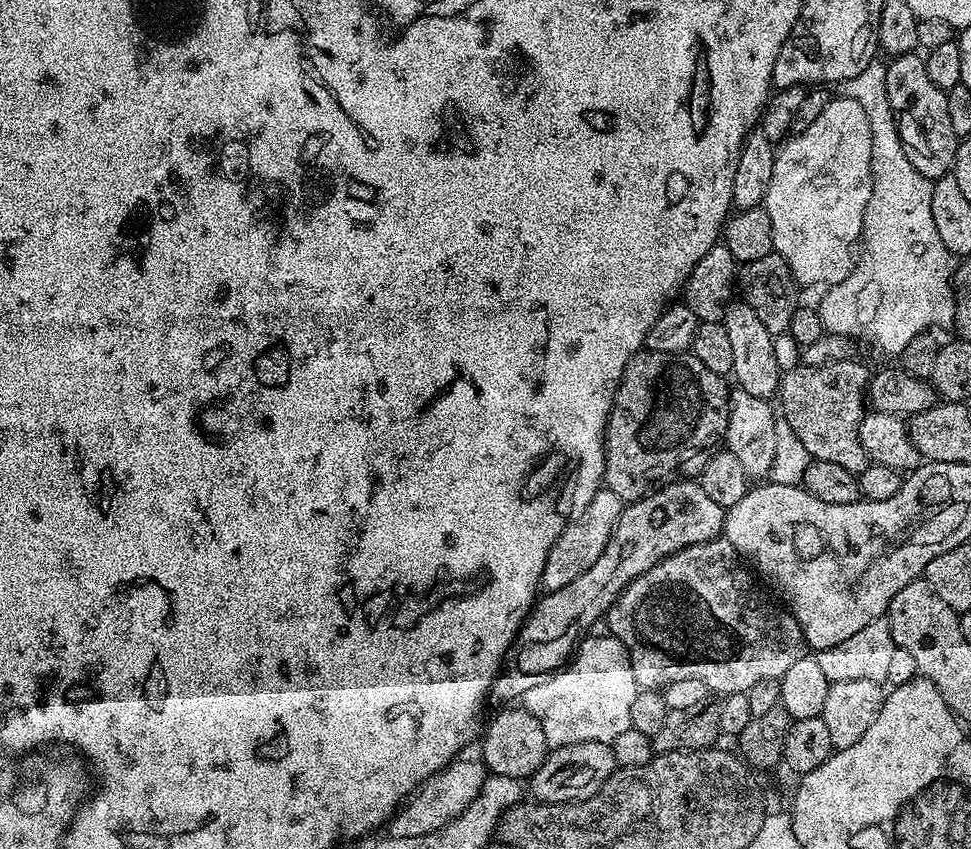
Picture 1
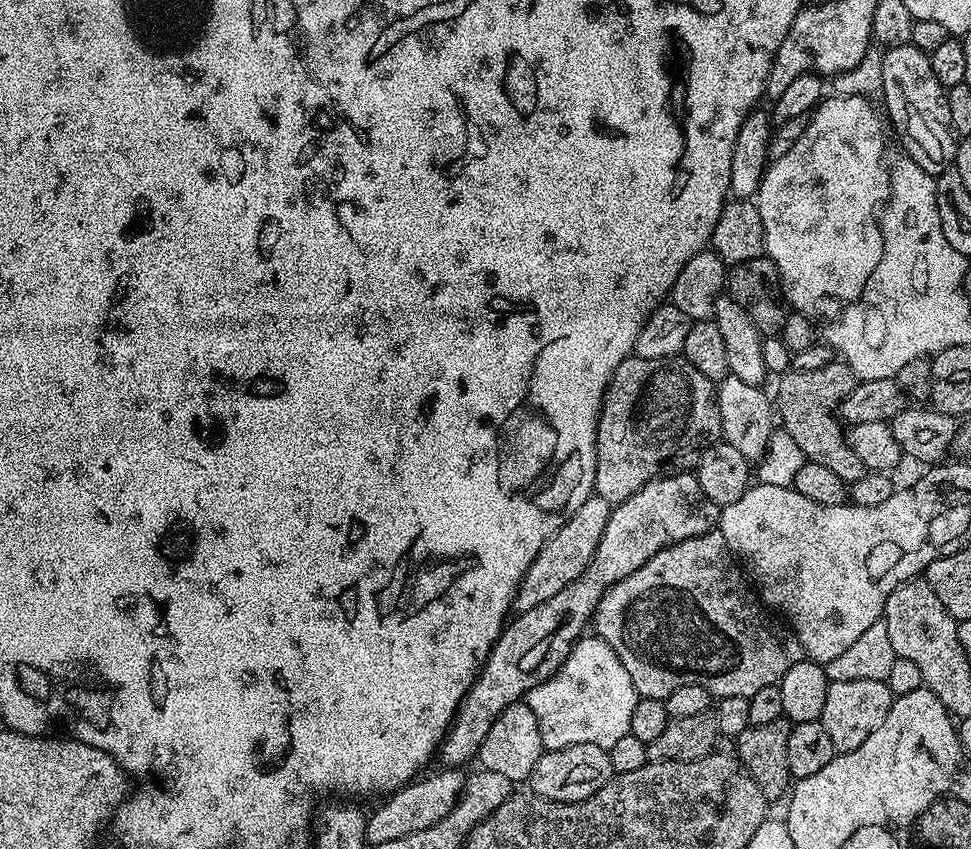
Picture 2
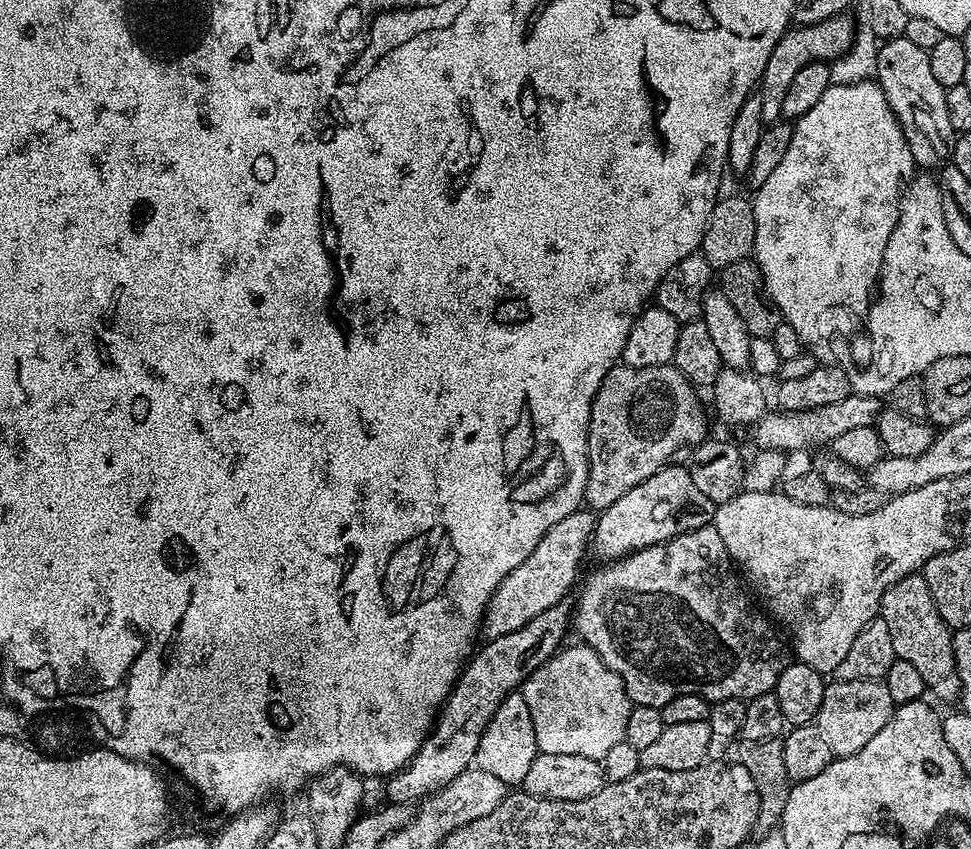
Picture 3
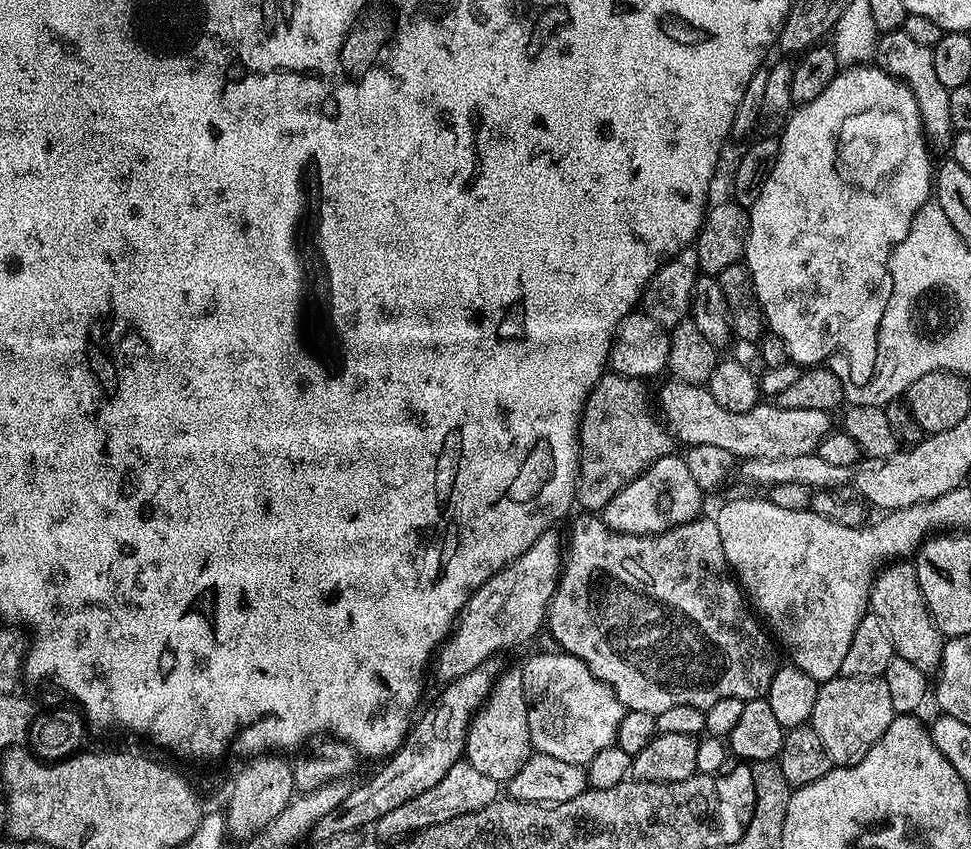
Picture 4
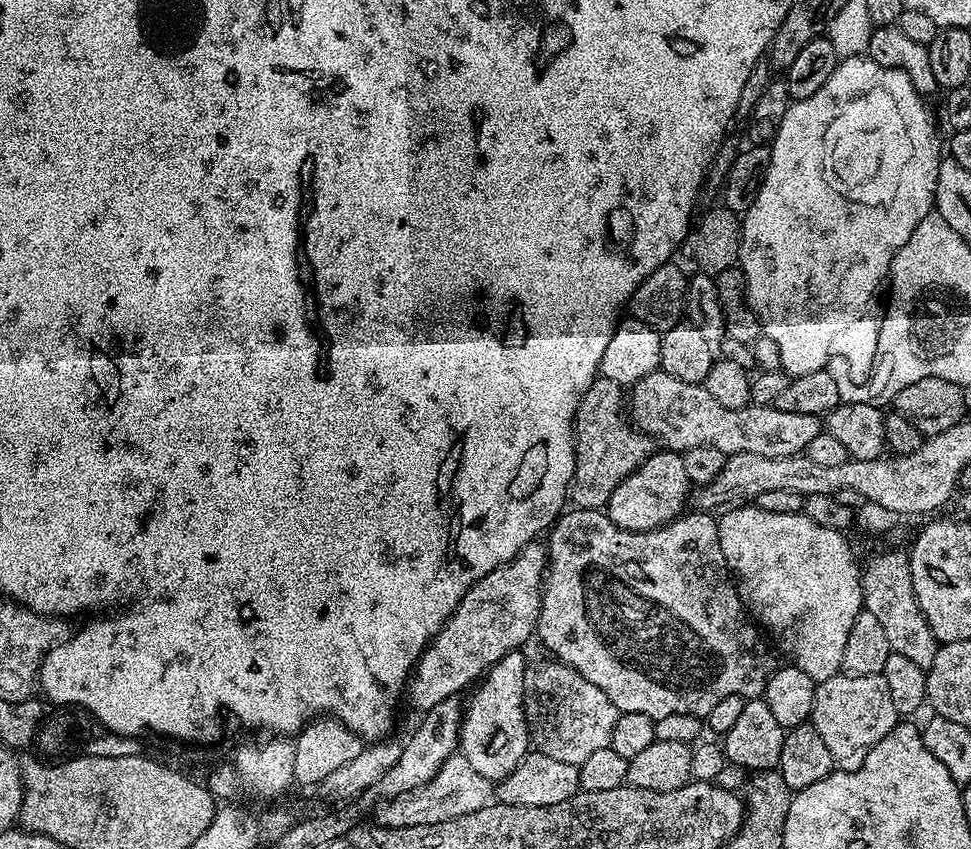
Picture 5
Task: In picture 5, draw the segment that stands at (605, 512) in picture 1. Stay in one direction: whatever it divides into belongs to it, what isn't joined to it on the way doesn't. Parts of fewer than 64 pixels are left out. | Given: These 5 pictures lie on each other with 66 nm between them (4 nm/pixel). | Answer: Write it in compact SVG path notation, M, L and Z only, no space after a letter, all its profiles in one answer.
M533 542L524 547L521 552L515 556L509 564L502 564L499 568L496 568L490 574L486 574L486 578L482 578L478 583L475 584L472 589L462 598L462 602L454 609L452 616L440 627L440 632L436 635L436 639L424 649L424 653L421 654L420 660L416 663L414 671L411 673L410 679L406 685L406 696L407 699L412 699L412 704L416 708L420 708L421 713L426 713L431 710L434 706L438 706L438 702L442 702L446 698L455 696L462 692L462 688L466 687L471 680L477 681L480 677L483 677L487 673L488 669L492 665L497 664L508 652L515 652L523 649L524 643L528 639L533 639L536 623L540 617L540 597L544 591L544 581L546 579L546 573L548 570L548 549L543 543Z

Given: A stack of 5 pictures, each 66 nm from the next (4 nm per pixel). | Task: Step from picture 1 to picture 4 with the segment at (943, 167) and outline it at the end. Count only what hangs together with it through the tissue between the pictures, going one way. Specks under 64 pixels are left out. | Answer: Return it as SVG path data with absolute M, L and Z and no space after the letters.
M903 30L885 32L876 41L876 54L874 57L875 67L888 72L900 83L912 92L912 97L918 108L920 115L920 126L926 144L933 153L947 153L952 147L954 133L950 122L950 98L948 89L938 82L938 77L934 70L934 58L932 49L922 46L918 42L913 42Z

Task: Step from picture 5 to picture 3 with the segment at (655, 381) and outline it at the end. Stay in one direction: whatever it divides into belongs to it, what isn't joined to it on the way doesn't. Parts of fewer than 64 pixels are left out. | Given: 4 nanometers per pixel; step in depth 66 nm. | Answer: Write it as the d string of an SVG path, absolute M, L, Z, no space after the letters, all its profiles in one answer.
M849 394L842 402L830 402L826 406L818 406L807 412L785 412L780 416L765 414L751 429L752 436L756 439L756 448L763 450L774 448L777 452L791 454L808 448L811 444L831 445L838 434L846 434L846 430L871 428L882 411L882 400L879 396L862 396Z

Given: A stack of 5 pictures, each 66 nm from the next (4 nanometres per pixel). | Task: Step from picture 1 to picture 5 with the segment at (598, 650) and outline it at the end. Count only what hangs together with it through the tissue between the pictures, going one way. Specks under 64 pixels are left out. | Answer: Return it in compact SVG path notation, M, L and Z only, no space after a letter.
M557 660L549 661L529 665L524 670L524 717L529 741L535 751L579 767L595 751L608 747L619 712L610 698L584 675L578 674L576 668Z

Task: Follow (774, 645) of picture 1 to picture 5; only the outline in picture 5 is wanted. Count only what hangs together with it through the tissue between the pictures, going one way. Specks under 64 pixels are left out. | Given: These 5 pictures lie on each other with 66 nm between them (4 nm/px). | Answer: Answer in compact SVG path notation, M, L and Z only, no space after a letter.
M573 507L561 514L547 533L548 570L544 581L544 591L540 597L540 617L536 623L535 635L538 640L540 636L541 642L553 652L551 655L557 661L576 668L578 674L584 675L594 686L598 686L599 690L610 698L610 702L619 713L646 714L655 721L666 718L666 714L690 714L706 718L710 710L714 710L714 706L722 702L722 698L763 697L768 680L774 671L773 649L762 635L761 629L750 619L744 607L744 601L741 600L733 577L728 571L728 563L720 549L720 525L717 517L704 510L690 512L677 516L670 523L663 524L661 528L655 528L649 532L631 532L618 527L608 516L607 511L599 508Z

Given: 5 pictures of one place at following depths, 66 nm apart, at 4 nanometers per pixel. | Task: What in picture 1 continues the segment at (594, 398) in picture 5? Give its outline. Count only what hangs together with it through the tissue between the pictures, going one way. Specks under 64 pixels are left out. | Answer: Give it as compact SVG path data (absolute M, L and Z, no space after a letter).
M637 351L624 367L608 415L608 429L604 431L603 487L618 494L620 500L631 502L641 500L657 486L671 484L681 478L699 477L713 450L721 447L728 429L728 382L725 377L714 374L714 370L702 366L702 362L688 352Z

